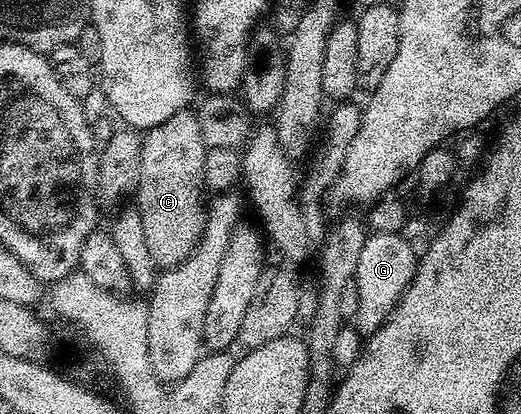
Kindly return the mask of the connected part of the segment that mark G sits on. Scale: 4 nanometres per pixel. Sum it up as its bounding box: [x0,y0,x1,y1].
[355,233,419,336]

